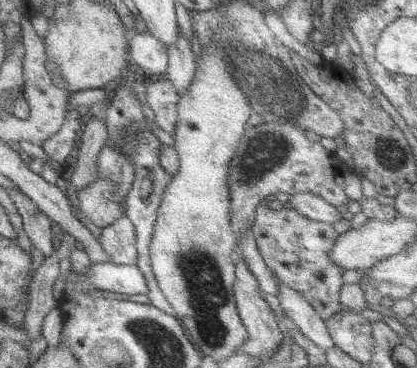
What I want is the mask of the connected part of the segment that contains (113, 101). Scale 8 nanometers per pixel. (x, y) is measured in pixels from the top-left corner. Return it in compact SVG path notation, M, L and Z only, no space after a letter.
M129 56L126 70L121 75L123 75L121 84L113 88L108 98L109 106L107 106L105 119L103 120L106 128L104 146L112 146L112 148L122 150L131 161L134 171L134 180L125 197L126 206L125 211L123 211L123 216L131 221L133 229L135 229L134 246L137 252L137 259L134 265L137 270L143 274L143 282L145 282L145 288L147 288L147 291L145 291L147 295L145 296L149 300L149 305L167 314L167 316L174 317L173 310L157 289L153 275L151 275L151 269L149 269L149 242L151 242L151 232L154 220L156 219L156 210L161 202L166 184L170 181L170 176L160 167L157 156L163 144L153 134L152 128L156 126L154 120L150 121L145 118L141 111L143 102L140 102L137 97L135 97L135 93L131 91L131 86L133 86L133 82L135 82L133 79L133 76L135 76L135 66L131 62L131 59L129 59Z

